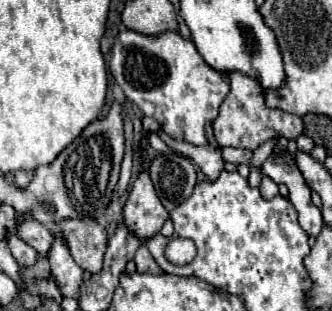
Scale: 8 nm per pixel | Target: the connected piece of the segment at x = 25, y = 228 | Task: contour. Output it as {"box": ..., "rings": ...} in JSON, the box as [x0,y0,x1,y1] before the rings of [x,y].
{"box":[18,219,52,257],"rings":[[[28,219],[18,227],[18,237],[24,239],[28,245],[32,245],[40,257],[48,257],[48,251],[52,247],[52,233],[48,227],[40,225],[36,219]]]}

